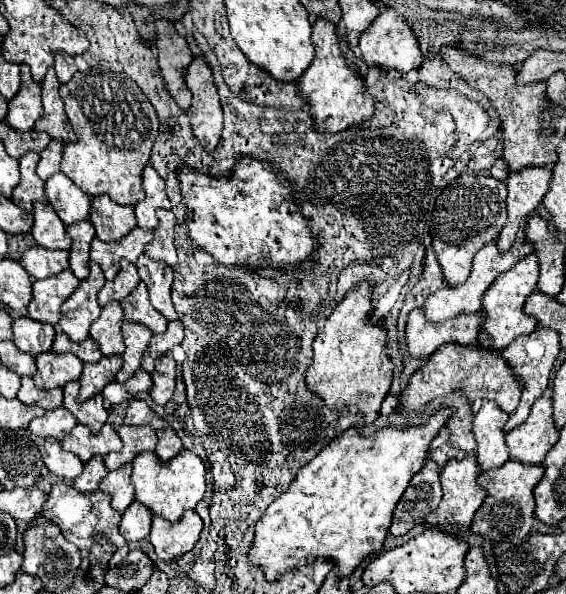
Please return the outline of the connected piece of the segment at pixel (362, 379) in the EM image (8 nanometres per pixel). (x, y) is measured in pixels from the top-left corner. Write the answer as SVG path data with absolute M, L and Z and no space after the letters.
M364 283L362 289L354 289L338 303L334 313L320 325L318 337L314 339L314 361L308 367L304 379L312 393L316 393L330 409L356 409L364 417L364 425L372 425L374 419L380 413L380 405L384 397L390 391L392 381L392 363L388 355L384 353L386 345L386 331L380 325L370 323L370 311L372 311L372 287Z

